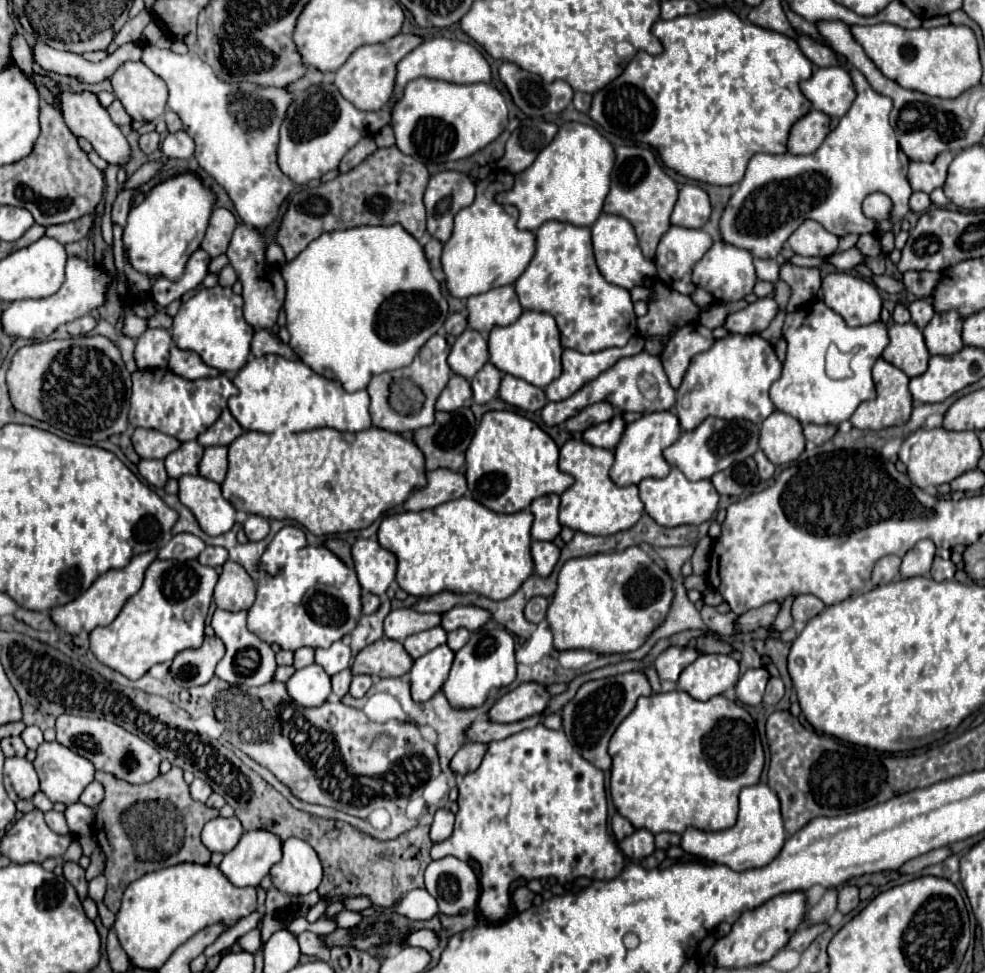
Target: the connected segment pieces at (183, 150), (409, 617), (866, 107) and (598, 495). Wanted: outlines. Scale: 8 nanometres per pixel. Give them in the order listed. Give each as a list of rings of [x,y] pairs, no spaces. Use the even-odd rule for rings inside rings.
[[[179,130],[175,134],[169,134],[163,144],[161,144],[161,150],[167,158],[191,158],[193,156],[193,150],[195,150],[195,144],[193,140],[187,136],[185,130]]]
[[[401,608],[401,610],[393,610],[387,618],[385,618],[385,636],[403,642],[407,636],[429,630],[439,626],[443,620],[443,614],[419,614],[413,612],[409,608]]]
[[[855,66],[849,68],[857,98],[817,152],[807,156],[755,154],[751,158],[745,178],[721,216],[721,236],[725,242],[749,250],[755,258],[775,258],[803,220],[815,220],[835,236],[875,232],[877,220],[867,218],[861,210],[863,198],[871,192],[883,192],[891,198],[891,224],[901,222],[909,212],[907,158],[901,154],[889,124],[893,102],[875,94]]]
[[[573,438],[563,444],[559,468],[575,478],[575,484],[561,494],[561,510],[559,510],[559,522],[563,526],[569,526],[573,530],[585,532],[585,534],[617,534],[623,530],[629,530],[643,514],[643,502],[639,498],[637,486],[617,486],[609,470],[613,466],[615,454],[607,448],[591,446],[579,438]]]

